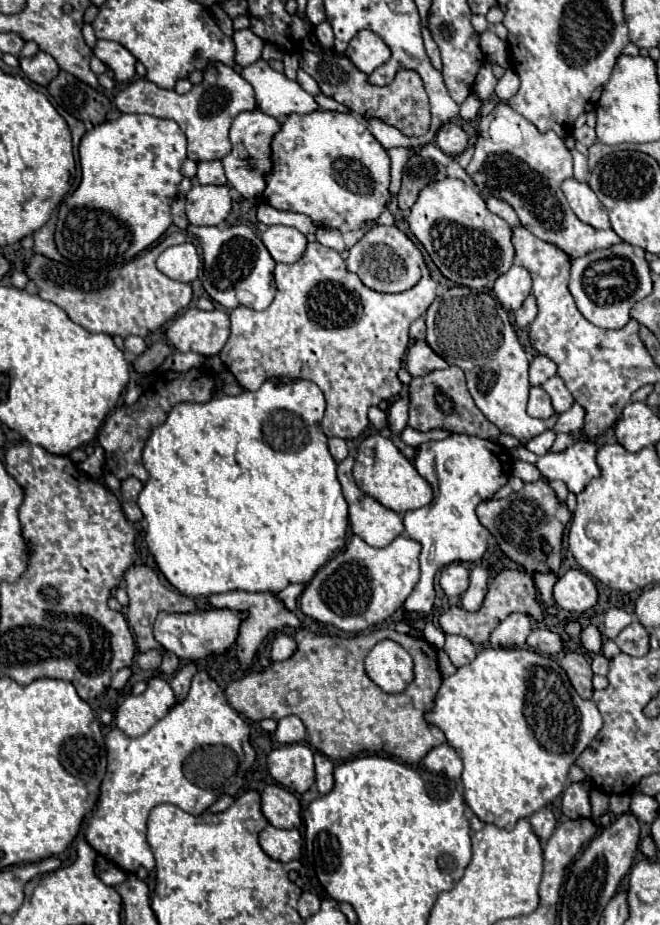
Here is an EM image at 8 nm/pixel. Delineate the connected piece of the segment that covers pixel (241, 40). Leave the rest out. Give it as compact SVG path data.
M242 29L242 31L234 31L234 43L236 43L236 65L240 67L248 67L254 61L260 59L264 41L260 37L256 37L250 29Z

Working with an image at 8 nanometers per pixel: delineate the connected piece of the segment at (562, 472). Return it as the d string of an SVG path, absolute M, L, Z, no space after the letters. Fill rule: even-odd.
M578 439L574 445L560 453L546 453L542 457L530 453L526 447L512 447L508 453L516 459L536 463L546 479L560 479L572 493L580 493L590 479L600 475L596 465L598 445L592 439Z

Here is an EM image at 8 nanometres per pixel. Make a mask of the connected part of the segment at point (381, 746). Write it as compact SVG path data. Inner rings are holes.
M300 629L294 635L294 639L298 643L298 649L290 659L286 659L282 663L272 663L272 667L268 667L260 673L250 673L250 675L242 677L240 681L234 681L228 685L228 689L226 689L228 703L238 713L242 713L246 719L262 721L262 719L270 717L270 719L278 721L286 715L296 715L308 727L310 745L332 761L350 759L360 753L372 753L372 755L398 757L398 761L402 761L402 763L416 765L418 761L422 761L422 757L432 747L446 741L446 735L436 725L430 725L424 717L426 711L434 709L434 699L436 699L436 693L442 683L442 677L440 677L440 671L436 665L436 649L428 641L422 641L422 639L416 639L410 635L400 635L394 629L376 629L372 633L360 633L360 635L352 635L352 637L318 635L308 629ZM382 639L396 639L396 643L402 645L414 659L414 681L400 695L386 695L382 691L378 693L378 687L366 677L366 671L364 671L364 657ZM290 691L300 693L298 705L290 705L286 701L286 695Z

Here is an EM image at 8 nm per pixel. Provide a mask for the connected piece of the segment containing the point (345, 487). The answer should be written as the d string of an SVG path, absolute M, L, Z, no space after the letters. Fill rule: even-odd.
M352 457L338 465L338 481L350 507L350 527L354 535L362 537L368 545L386 547L404 531L402 517L378 503L376 499L362 493L354 483L350 469Z

